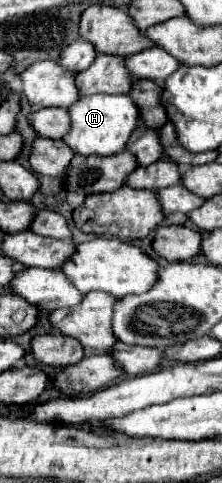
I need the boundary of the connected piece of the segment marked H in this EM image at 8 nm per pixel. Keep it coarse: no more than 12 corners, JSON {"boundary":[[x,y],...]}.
{"boundary":[[130,95],[68,107],[64,137],[78,155],[114,155],[140,125]]}

